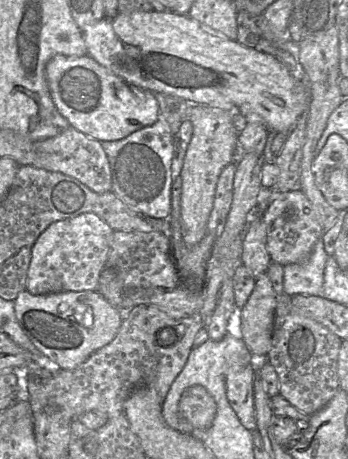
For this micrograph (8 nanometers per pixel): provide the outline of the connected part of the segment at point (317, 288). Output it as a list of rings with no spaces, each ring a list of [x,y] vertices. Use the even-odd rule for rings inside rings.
[[[322,237],[317,240],[309,259],[300,264],[289,264],[284,269],[284,293],[287,295],[321,295],[324,284],[324,270],[329,258]]]

